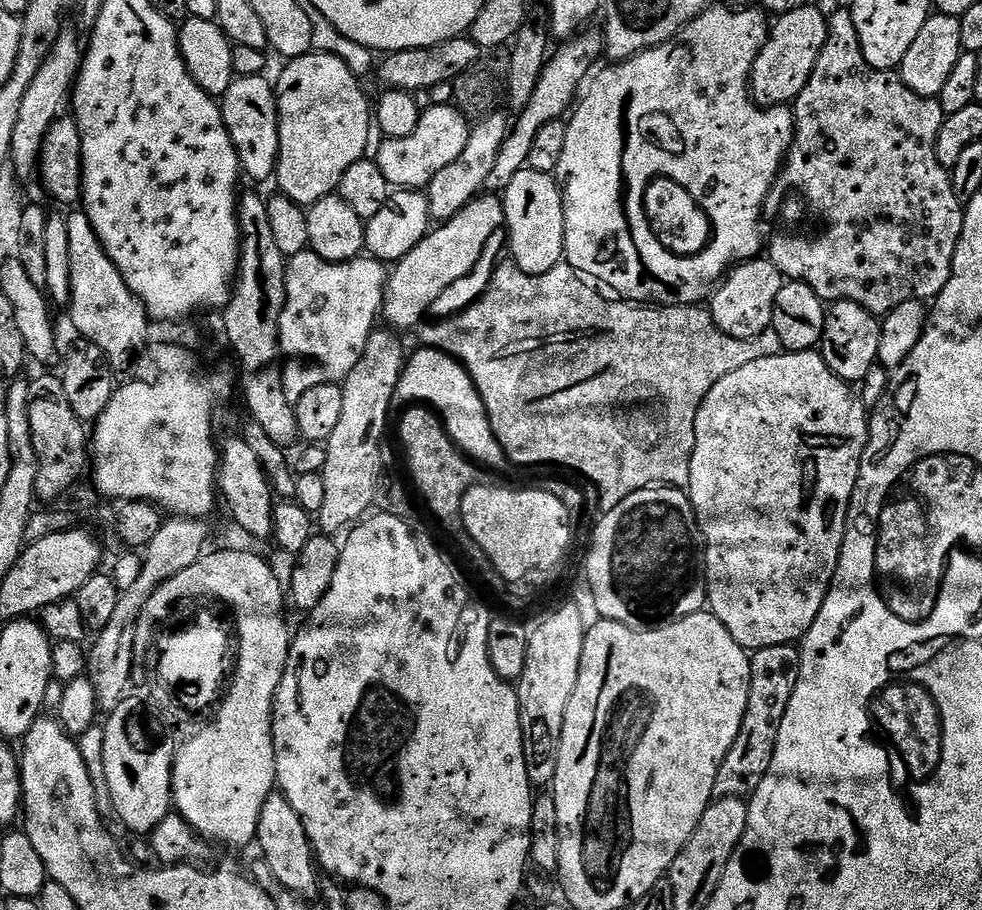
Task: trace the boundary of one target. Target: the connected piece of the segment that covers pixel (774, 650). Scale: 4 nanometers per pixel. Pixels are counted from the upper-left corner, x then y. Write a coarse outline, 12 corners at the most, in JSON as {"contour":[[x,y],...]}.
{"contour":[[796,644],[758,648],[742,730],[718,800],[751,797],[766,778],[798,686]]}

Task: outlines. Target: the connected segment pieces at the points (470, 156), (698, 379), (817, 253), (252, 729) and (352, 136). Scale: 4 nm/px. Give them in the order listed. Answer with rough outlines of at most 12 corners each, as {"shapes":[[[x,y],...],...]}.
{"shapes":[[[510,120],[471,125],[466,150],[426,189],[433,221],[454,218],[484,189]],[[507,263],[419,343],[513,465],[601,513],[687,489],[726,374],[785,351],[711,311]],[[851,11],[768,196],[804,188],[789,281],[883,318],[950,282],[945,114],[871,68]],[[224,720],[172,761],[175,811],[232,848],[275,788],[272,721]],[[313,50],[274,80],[274,184],[333,195],[374,112],[342,58]]]}

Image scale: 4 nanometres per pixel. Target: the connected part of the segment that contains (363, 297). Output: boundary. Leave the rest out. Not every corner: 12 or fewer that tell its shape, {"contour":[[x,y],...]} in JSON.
{"contour":[[314,251],[284,269],[284,393],[340,384],[389,269]]}

